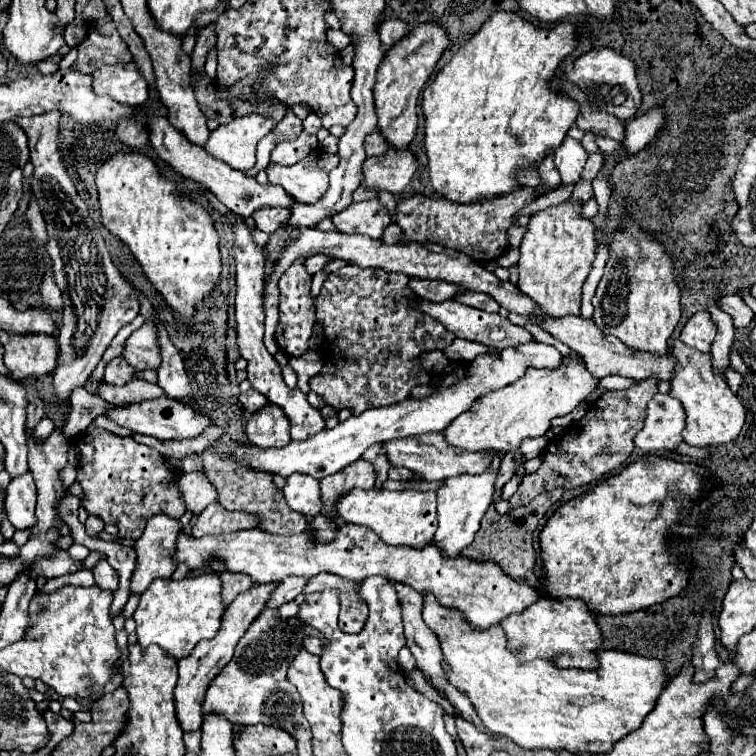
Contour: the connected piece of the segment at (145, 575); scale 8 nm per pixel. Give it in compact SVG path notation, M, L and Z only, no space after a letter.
M157 514L147 520L143 536L133 546L137 552L137 564L131 576L131 594L141 594L155 578L171 578L175 572L171 552L179 532L179 520L165 514Z

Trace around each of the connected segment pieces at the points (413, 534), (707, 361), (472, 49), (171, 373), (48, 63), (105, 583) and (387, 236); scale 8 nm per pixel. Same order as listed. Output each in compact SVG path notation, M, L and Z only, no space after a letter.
M353 488L349 494L345 494L339 500L339 516L345 522L363 524L371 528L387 544L403 544L415 550L425 548L431 542L438 527L435 492L419 492L419 490L389 492L375 488L371 490Z
M675 340L671 346L675 354L675 370L669 380L669 396L683 402L687 414L687 426L683 430L683 440L691 446L711 446L731 442L745 424L745 410L735 392L731 392L725 374L715 374L711 366L711 354L693 350L691 346Z
M495 12L485 24L483 28L465 44L459 48L459 52L451 58L449 64L445 64L433 82L429 82L423 90L423 114L425 114L425 152L429 158L429 180L435 192L443 194L445 200L449 202L457 202L457 204L471 204L471 202L485 202L491 198L499 198L505 192L513 190L517 184L517 172L519 168L527 168L527 166L537 166L545 156L553 154L561 144L563 138L567 136L567 130L571 128L571 124L575 122L577 114L579 114L579 104L575 100L571 100L565 94L557 94L549 88L549 78L553 78L555 68L559 66L559 62L569 56L575 48L575 28L569 22L561 22L549 30L537 28L531 22L523 20L519 14L509 14L509 12Z
M161 320L155 322L155 328L159 330L159 356L161 356L161 364L157 370L157 378L159 378L157 384L165 390L169 398L175 398L175 400L181 400L185 396L191 398L193 392L185 374L183 358L179 356L177 348L171 344L169 334Z
M61 55L49 57L47 60L43 60L38 64L38 70L43 75L52 75L58 70L58 65L62 59L63 56Z
M105 558L95 564L93 576L95 576L95 584L97 584L99 588L103 588L103 590L115 592L117 586L119 586L119 574L117 574L117 570L113 570L113 568L109 566L109 562L107 562Z
M391 223L383 233L381 240L386 244L397 244L403 238L403 231L396 223Z

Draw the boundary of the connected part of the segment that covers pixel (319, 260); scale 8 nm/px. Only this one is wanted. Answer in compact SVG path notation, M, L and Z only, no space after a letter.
M311 256L311 258L307 258L305 260L305 270L309 272L309 274L317 274L319 270L323 270L323 266L329 262L331 258L323 258L323 256Z

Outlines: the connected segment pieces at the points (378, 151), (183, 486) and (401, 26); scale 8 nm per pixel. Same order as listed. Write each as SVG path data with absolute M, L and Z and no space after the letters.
M373 132L365 138L365 152L367 156L383 156L387 150L387 142L383 140L383 136L379 132Z
M197 472L183 474L177 480L177 488L187 510L191 510L193 514L199 514L203 508L207 508L209 504L217 500L217 492L211 486L211 482L203 474L197 474Z
M385 20L383 26L379 28L379 36L381 36L383 48L387 48L387 50L393 44L397 44L405 34L407 34L407 26L401 20Z

